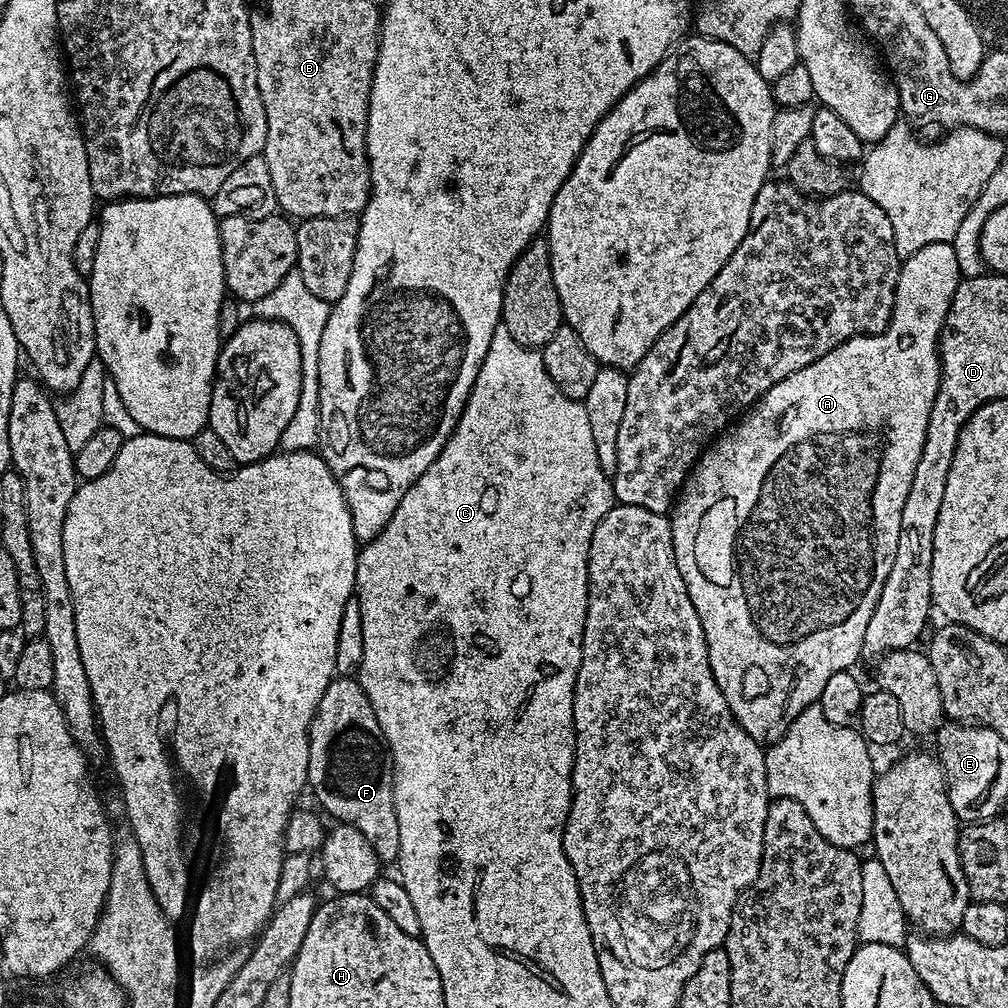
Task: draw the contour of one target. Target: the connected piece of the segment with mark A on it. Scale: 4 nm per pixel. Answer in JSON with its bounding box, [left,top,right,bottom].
[670,242,962,746]

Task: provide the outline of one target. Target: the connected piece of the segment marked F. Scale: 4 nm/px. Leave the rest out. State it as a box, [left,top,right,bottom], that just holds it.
[310,674,402,861]

